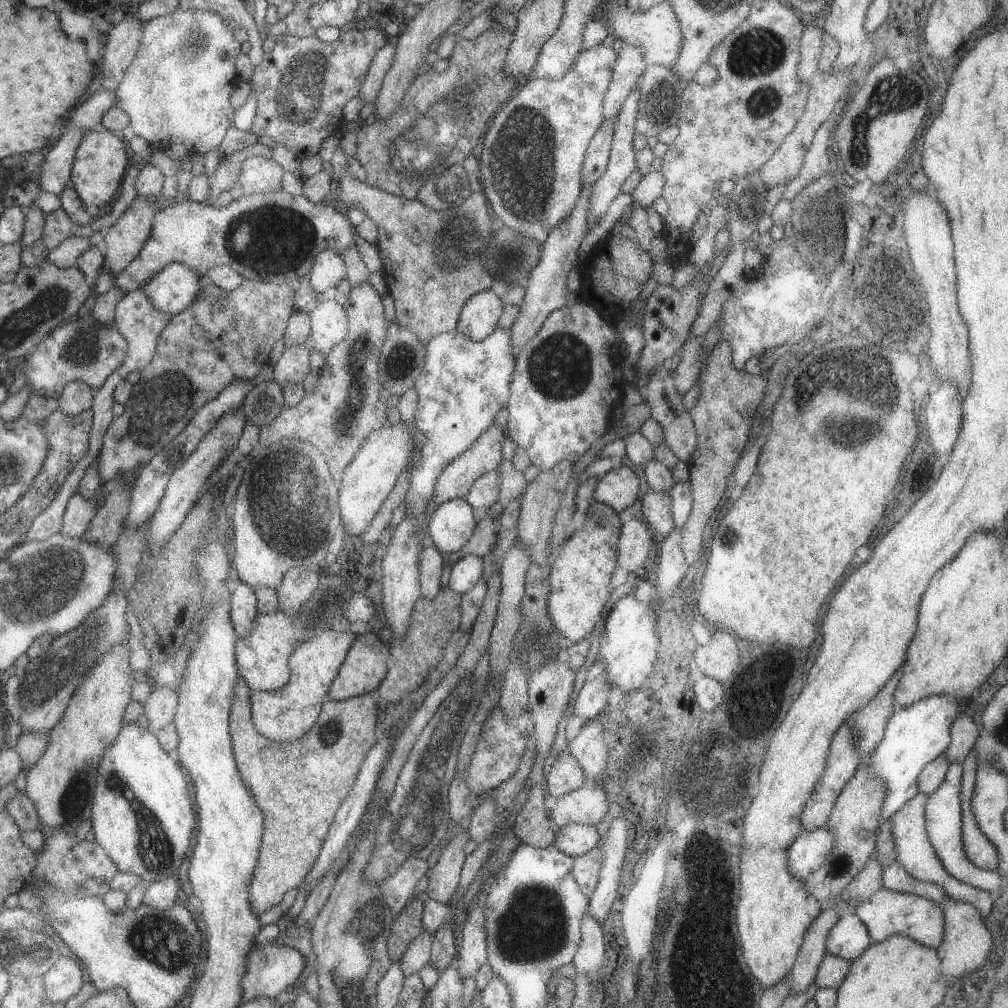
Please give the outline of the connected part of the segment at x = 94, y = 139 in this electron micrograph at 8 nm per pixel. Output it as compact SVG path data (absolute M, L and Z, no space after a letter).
M105 130L85 132L75 150L75 160L73 160L73 168L71 168L73 188L65 188L59 196L61 210L65 212L65 216L75 226L89 224L91 216L85 214L85 206L93 204L93 206L101 208L101 212L105 208L109 208L109 204L113 204L119 194L121 180L123 180L127 168L129 168L129 158L127 158L127 148L125 148L125 142L121 140L121 136L105 132Z

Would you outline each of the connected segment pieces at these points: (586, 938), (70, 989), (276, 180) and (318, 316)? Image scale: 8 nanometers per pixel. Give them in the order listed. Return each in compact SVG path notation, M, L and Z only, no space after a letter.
M587 910L583 912L579 934L581 934L581 940L579 940L579 946L577 946L577 952L571 964L577 970L577 974L585 974L587 978L595 980L603 964L605 938L603 938L601 922L595 920Z
M61 956L45 974L43 974L43 994L53 1004L63 1004L73 998L83 988L83 972L79 962L73 958Z
M247 158L243 162L237 186L241 188L243 196L251 194L267 194L267 192L281 192L281 168L267 158Z
M317 298L313 306L309 306L305 312L309 334L305 340L305 348L311 350L311 354L319 354L319 358L327 358L331 350L345 338L347 332L347 320L343 306L335 300Z

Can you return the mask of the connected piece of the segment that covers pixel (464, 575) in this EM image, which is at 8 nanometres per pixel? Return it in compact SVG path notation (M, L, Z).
M465 556L453 564L449 578L447 578L449 580L447 588L451 592L463 596L465 592L469 592L475 586L479 574L483 574L485 570L487 570L487 560L481 560L477 556Z

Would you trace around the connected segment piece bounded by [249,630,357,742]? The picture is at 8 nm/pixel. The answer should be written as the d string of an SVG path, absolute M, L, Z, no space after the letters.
M325 630L317 636L305 638L287 658L287 670L289 680L275 692L251 692L249 696L249 714L251 714L251 726L257 734L271 742L289 742L303 736L317 720L321 712L321 704L325 702L325 694L331 686L331 680L335 678L337 670L341 668L347 650L355 642L355 634L345 632L333 632Z

